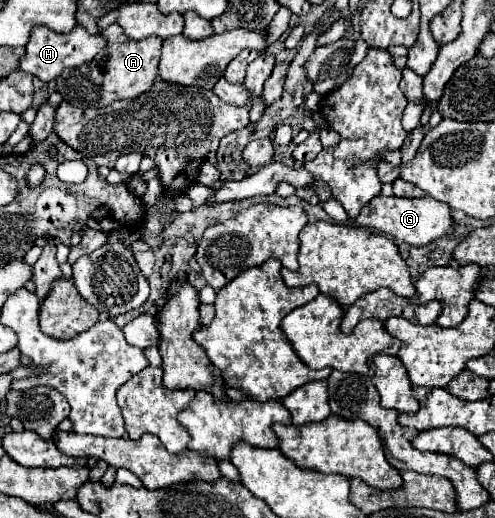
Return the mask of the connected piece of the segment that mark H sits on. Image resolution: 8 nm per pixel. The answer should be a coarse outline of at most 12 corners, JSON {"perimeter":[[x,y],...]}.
{"perimeter":[[75,26],[69,34],[31,30],[19,70],[51,82],[89,64],[103,36]]}

